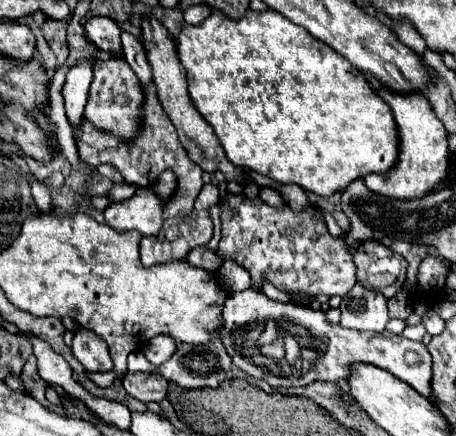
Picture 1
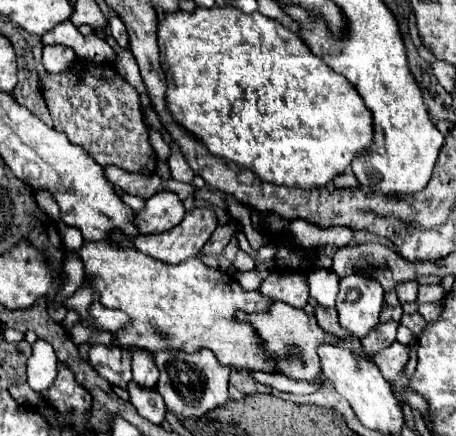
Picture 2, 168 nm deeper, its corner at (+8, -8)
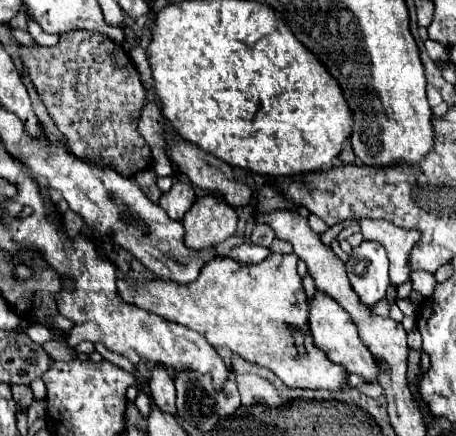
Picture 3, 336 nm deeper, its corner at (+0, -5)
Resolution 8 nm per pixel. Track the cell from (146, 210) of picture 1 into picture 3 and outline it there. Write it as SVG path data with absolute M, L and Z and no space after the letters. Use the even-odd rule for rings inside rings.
M178 181L172 185L170 191L162 193L158 205L166 211L166 215L170 219L180 221L186 215L186 211L194 205L194 201L196 201L196 193L194 193L192 185Z

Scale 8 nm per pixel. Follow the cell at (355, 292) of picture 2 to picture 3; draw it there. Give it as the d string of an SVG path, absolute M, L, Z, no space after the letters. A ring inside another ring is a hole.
M362 241L360 247L354 247L346 263L346 271L354 293L368 309L386 297L386 289L390 285L388 257L380 243Z

